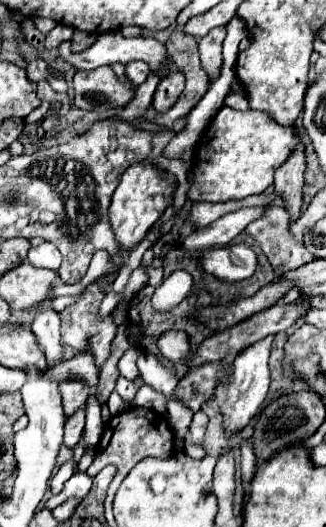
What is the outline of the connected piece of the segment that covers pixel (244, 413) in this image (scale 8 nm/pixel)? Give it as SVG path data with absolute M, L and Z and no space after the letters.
M273 335L265 337L263 341L257 341L255 345L247 347L243 353L239 353L233 359L233 375L229 377L229 387L223 395L221 401L221 415L223 415L223 431L227 437L235 437L239 435L249 421L255 417L259 405L263 403L267 391L269 391L269 351L271 351L271 343L273 343Z

